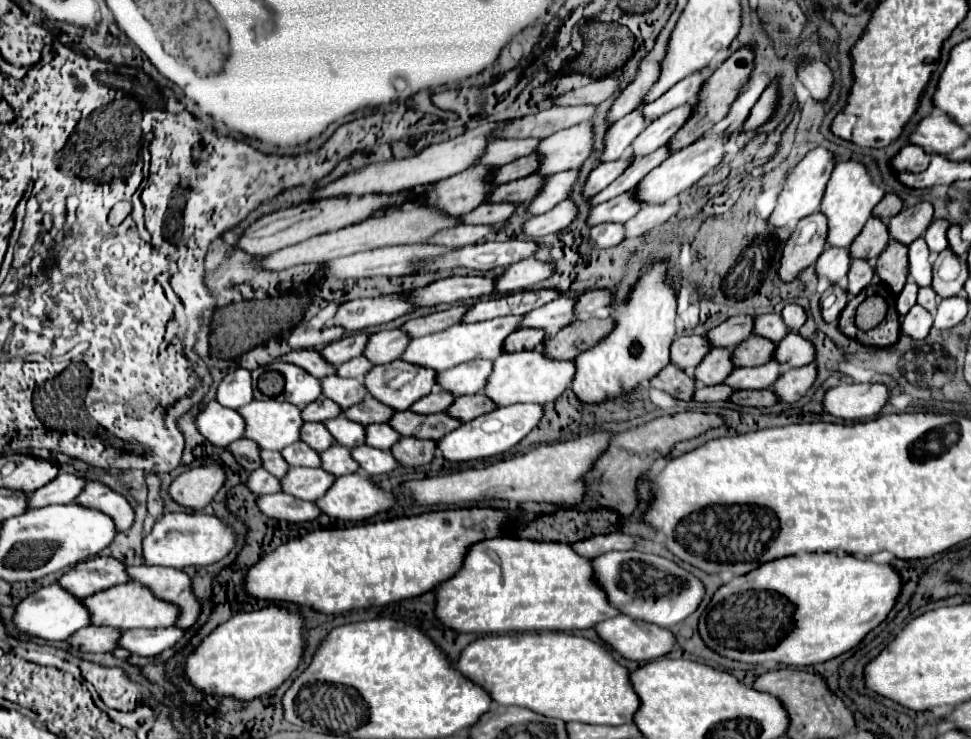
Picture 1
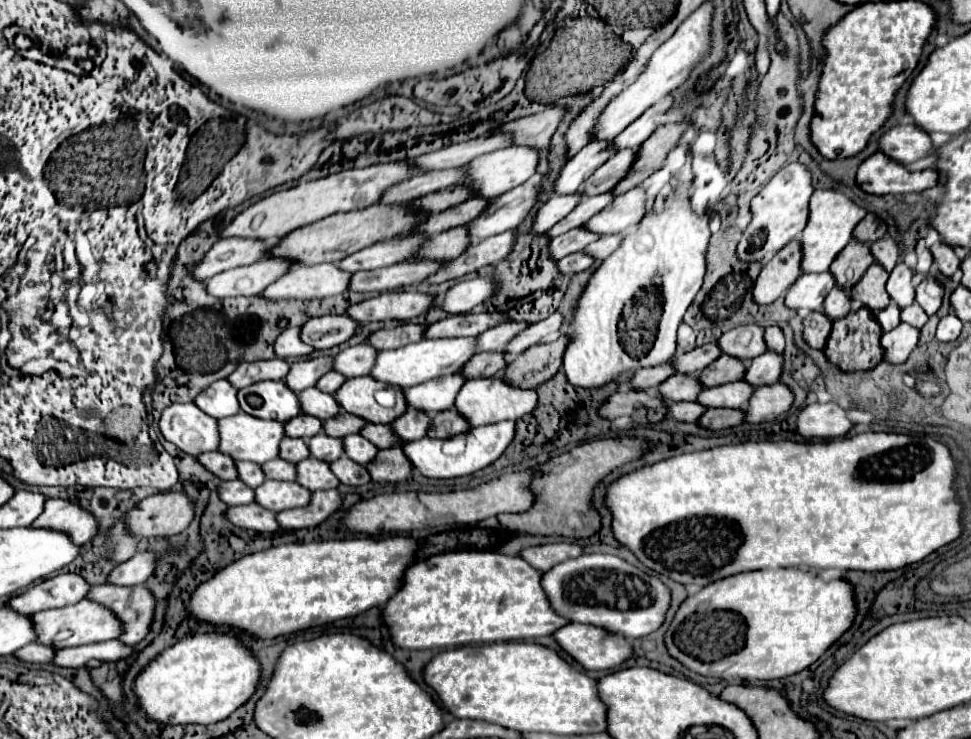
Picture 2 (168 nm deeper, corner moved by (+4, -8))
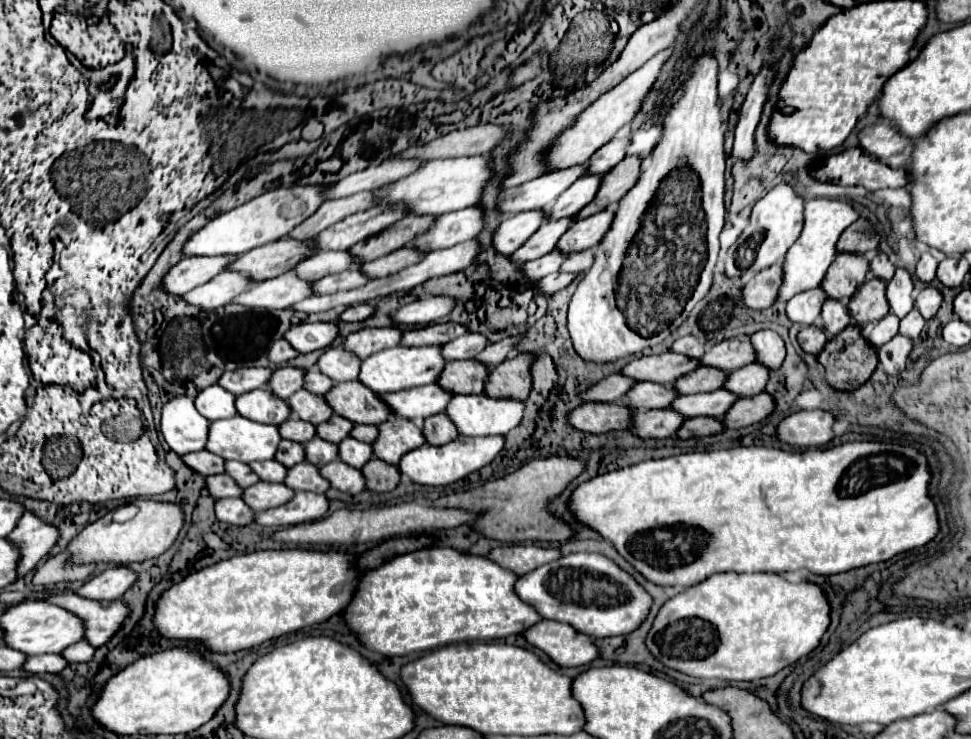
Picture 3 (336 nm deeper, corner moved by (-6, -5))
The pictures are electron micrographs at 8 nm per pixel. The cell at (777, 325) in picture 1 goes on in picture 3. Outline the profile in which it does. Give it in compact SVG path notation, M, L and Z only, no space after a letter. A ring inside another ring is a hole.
M750 335L746 337L734 337L730 341L722 341L708 349L700 363L708 367L718 367L726 371L740 369L742 365L748 365L754 361L754 345L750 345Z

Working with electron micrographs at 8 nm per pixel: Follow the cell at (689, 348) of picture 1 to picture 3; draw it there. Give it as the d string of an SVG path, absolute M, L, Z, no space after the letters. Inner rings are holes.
M610 375L598 385L592 385L588 391L584 391L580 397L584 401L600 401L600 403L620 403L622 397L630 391L630 387L636 381L626 375Z

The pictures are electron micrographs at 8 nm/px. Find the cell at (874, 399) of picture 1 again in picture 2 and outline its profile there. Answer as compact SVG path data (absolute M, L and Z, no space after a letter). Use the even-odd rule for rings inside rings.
M834 402L810 404L800 410L796 420L796 432L806 440L830 440L846 436L850 430L846 410Z

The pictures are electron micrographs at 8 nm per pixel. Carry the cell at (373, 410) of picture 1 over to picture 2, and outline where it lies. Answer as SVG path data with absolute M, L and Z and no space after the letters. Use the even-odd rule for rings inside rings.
M340 412L334 418L324 422L324 434L332 436L332 438L344 438L348 434L356 434L360 432L360 428L366 424L366 420L360 420L358 416L352 416L348 412Z

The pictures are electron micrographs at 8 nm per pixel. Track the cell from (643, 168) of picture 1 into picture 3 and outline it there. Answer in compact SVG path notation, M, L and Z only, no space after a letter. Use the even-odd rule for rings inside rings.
M562 217L562 221L550 221L546 225L542 225L518 251L514 251L510 257L514 261L532 261L538 259L546 253L550 253L554 249L554 245L558 243L558 237L562 237L562 233L566 233L566 229L570 227L570 223L574 223L574 217Z

